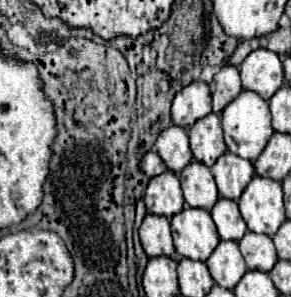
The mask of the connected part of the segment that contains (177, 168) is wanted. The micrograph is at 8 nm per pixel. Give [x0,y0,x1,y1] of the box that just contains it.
[156,126,192,172]

